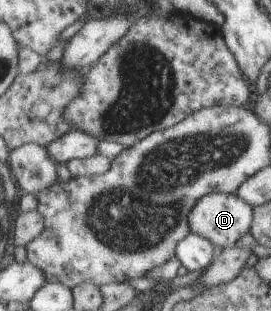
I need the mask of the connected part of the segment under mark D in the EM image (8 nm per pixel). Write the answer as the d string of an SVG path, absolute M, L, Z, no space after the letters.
M213 192L198 201L191 210L190 221L193 232L211 240L215 246L232 248L245 233L252 231L254 207L246 199L239 197L237 193Z

